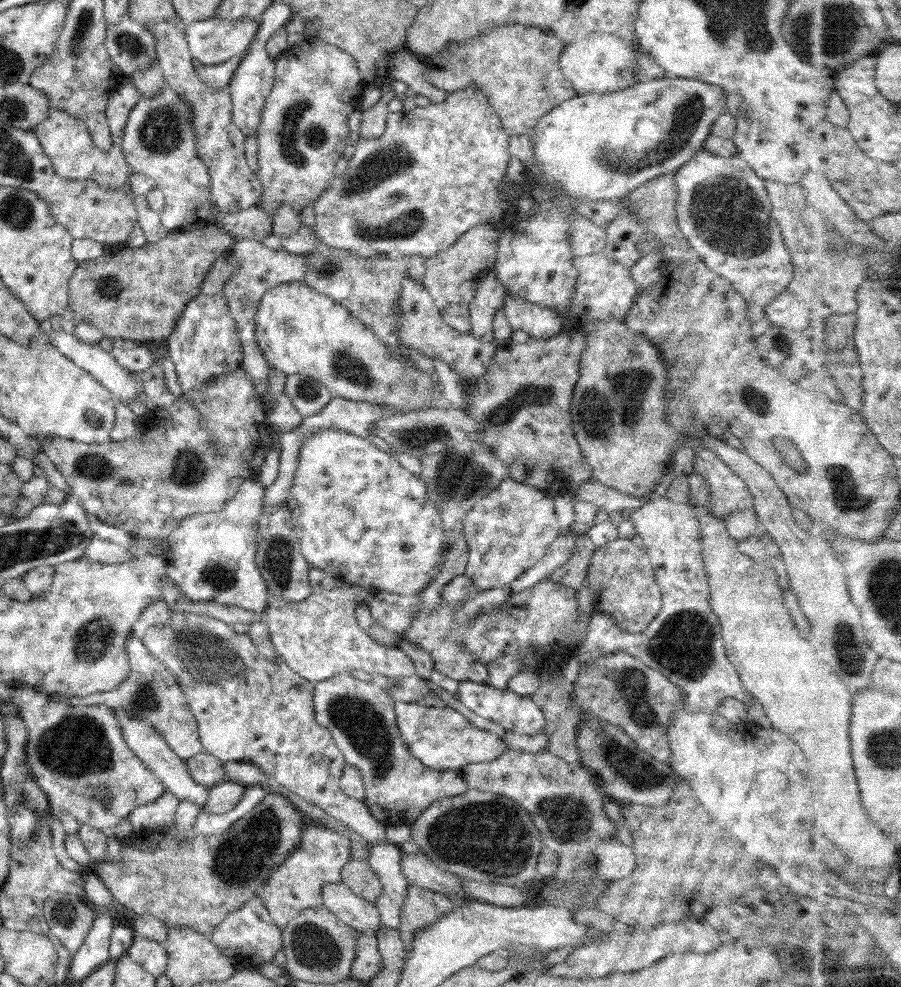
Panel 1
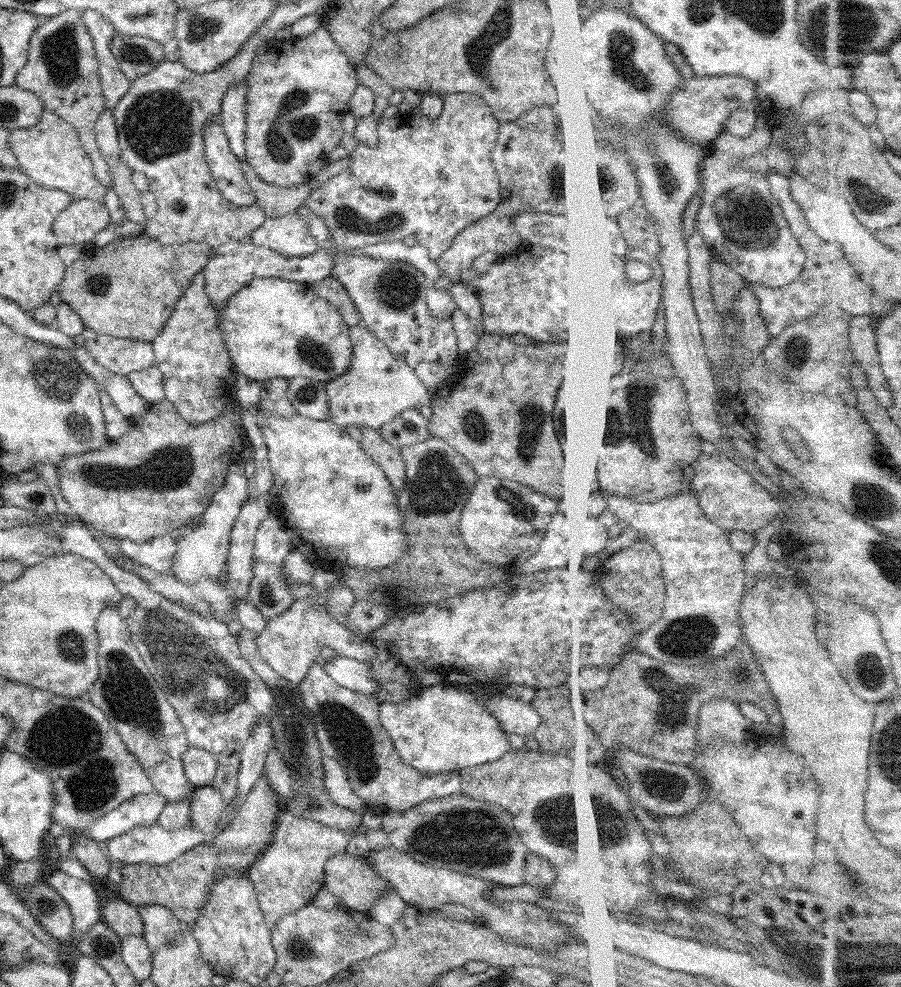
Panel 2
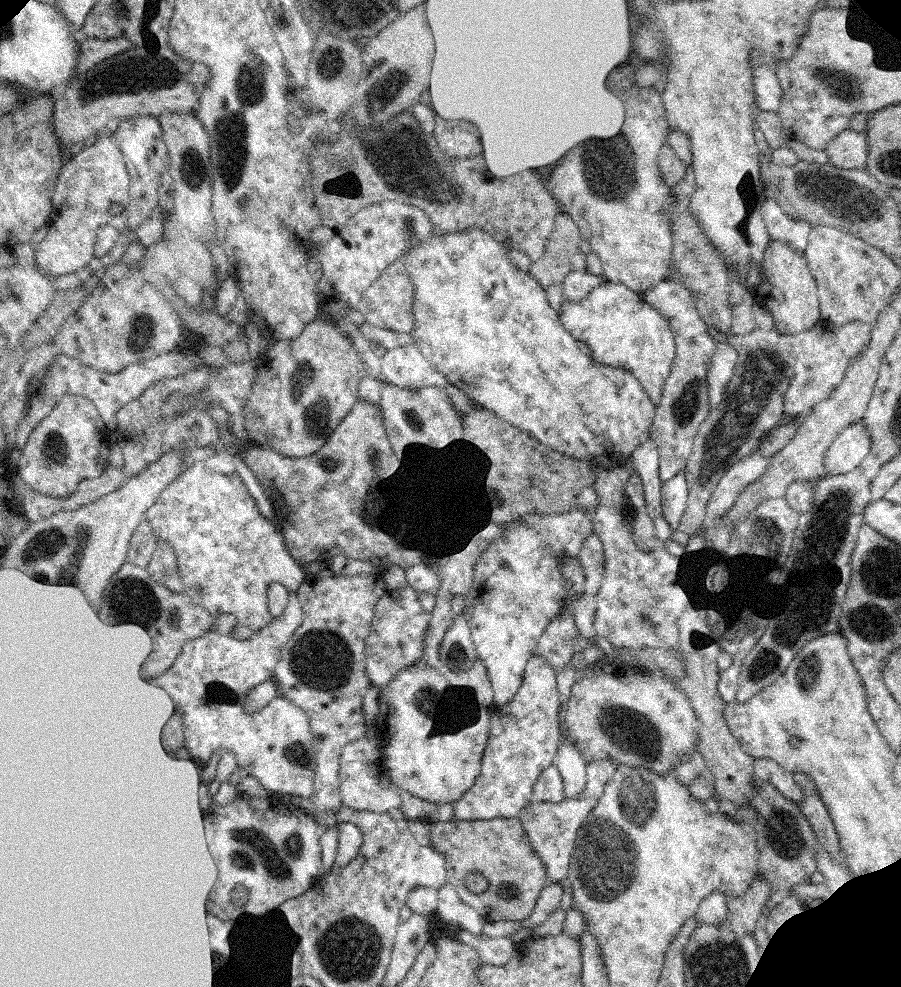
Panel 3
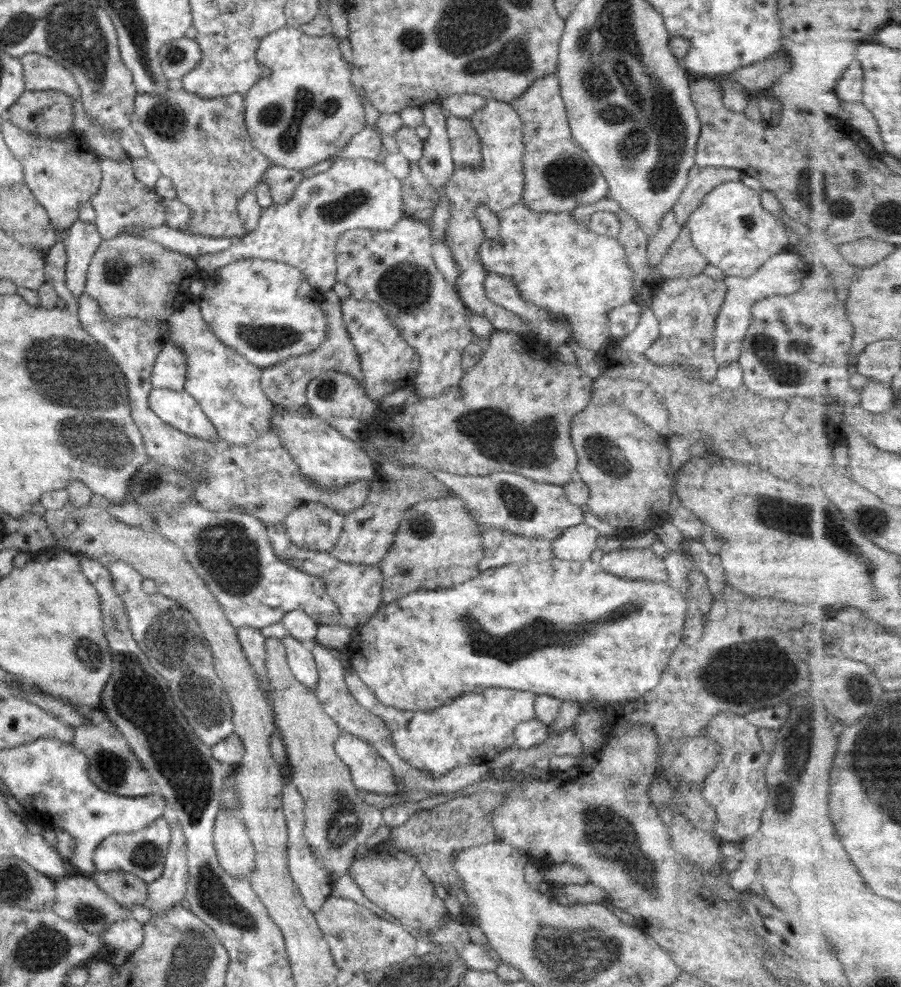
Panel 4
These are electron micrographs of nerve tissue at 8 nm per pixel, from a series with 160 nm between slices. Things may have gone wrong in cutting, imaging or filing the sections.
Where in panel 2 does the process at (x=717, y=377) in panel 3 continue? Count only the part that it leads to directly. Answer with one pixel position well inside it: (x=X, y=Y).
(x=337, y=783)

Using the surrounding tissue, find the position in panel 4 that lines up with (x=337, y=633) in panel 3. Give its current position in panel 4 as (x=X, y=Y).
(x=418, y=316)

